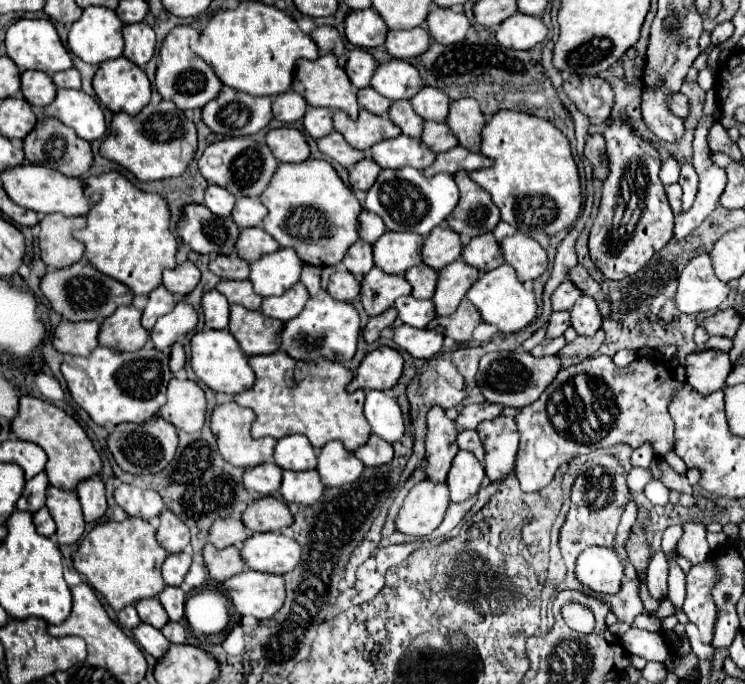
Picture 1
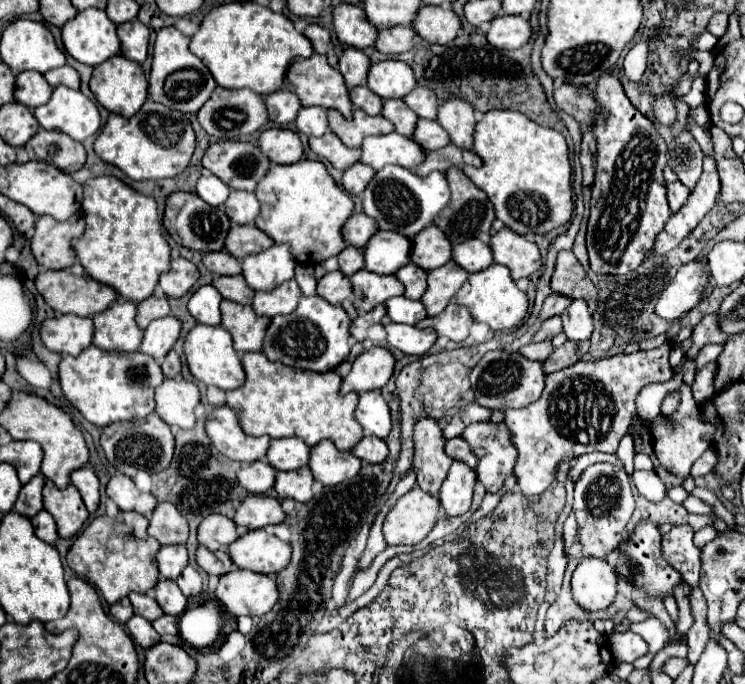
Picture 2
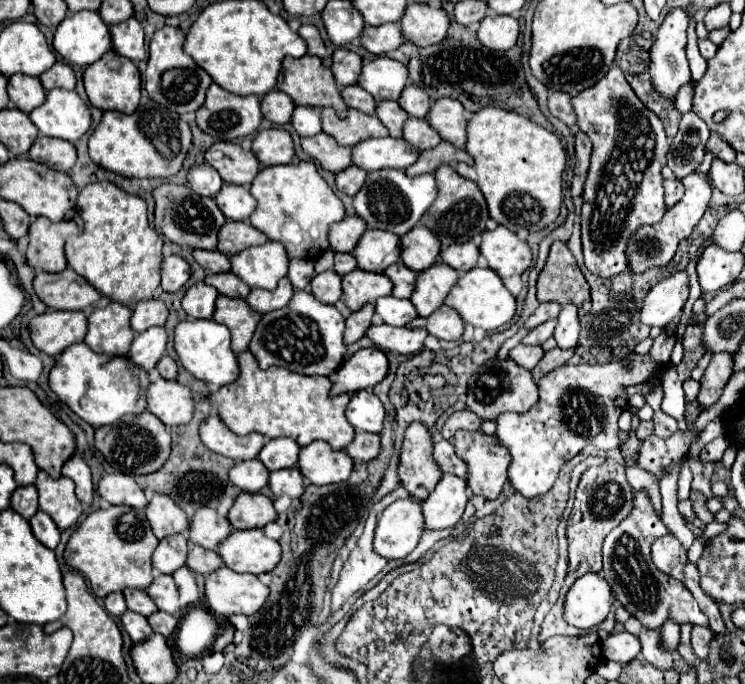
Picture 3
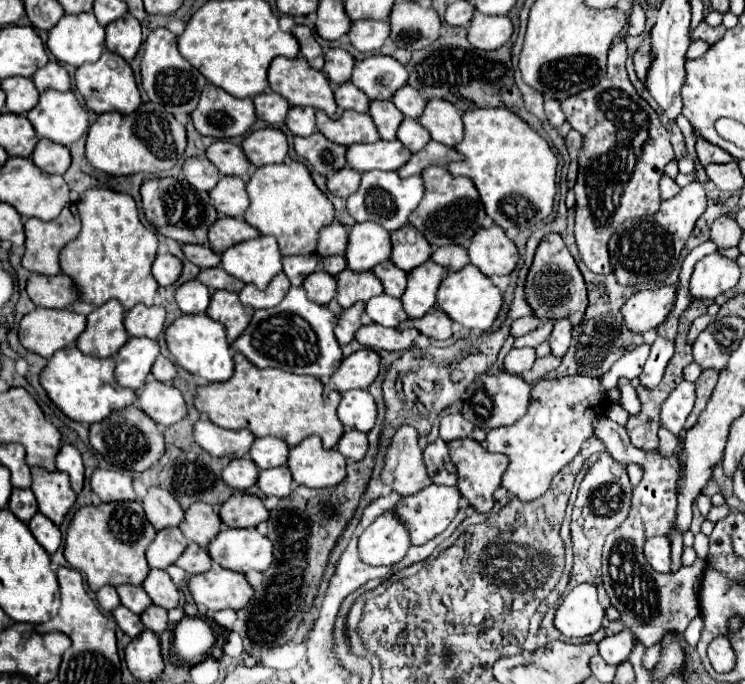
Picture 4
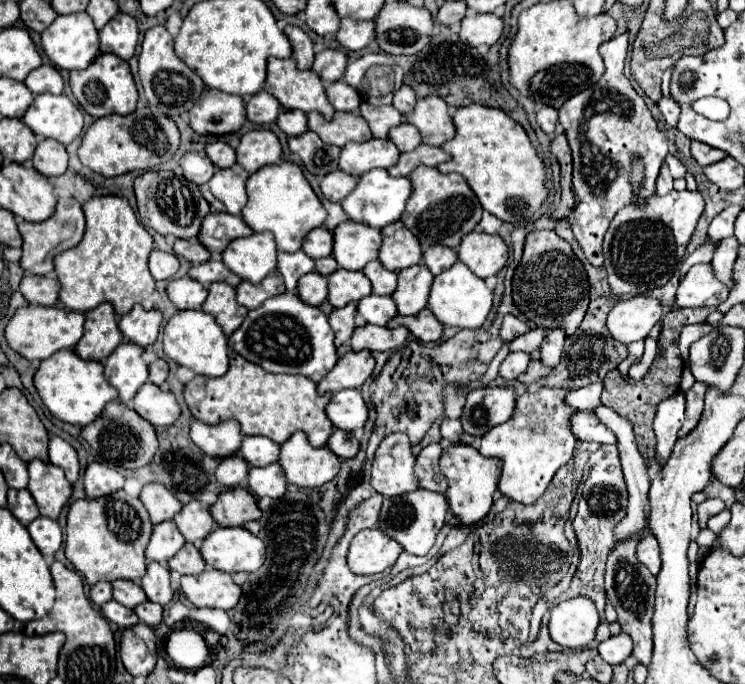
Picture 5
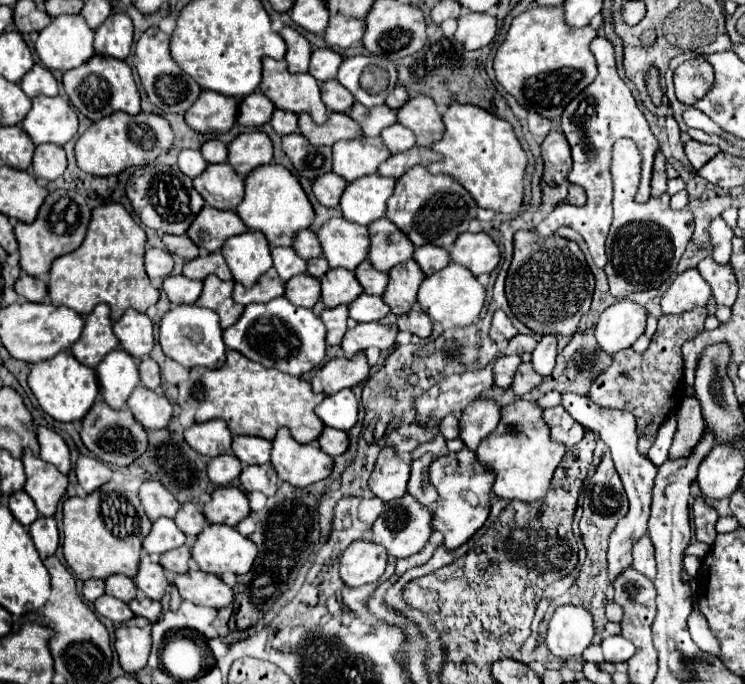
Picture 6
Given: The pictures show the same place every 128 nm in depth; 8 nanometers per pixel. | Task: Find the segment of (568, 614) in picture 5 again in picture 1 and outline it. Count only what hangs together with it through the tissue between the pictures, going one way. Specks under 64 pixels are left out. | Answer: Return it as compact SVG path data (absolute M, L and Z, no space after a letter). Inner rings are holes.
M588 546L576 560L576 578L594 592L618 592L622 576L624 562L614 548Z

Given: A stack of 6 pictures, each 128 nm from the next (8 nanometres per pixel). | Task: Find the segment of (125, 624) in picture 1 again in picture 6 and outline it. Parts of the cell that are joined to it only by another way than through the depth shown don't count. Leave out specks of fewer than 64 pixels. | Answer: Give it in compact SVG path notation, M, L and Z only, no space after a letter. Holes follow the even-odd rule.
M86 580L82 594L84 594L86 600L94 602L94 600L98 600L104 594L104 586L106 586L104 580Z

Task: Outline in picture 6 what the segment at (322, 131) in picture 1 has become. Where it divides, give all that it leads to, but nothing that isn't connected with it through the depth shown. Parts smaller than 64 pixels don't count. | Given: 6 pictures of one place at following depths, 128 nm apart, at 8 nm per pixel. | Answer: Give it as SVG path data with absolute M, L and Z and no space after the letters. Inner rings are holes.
M276 110L270 124L272 124L274 130L276 130L278 134L282 134L282 136L284 136L284 134L298 132L298 116L296 116L294 112L280 112L280 110Z

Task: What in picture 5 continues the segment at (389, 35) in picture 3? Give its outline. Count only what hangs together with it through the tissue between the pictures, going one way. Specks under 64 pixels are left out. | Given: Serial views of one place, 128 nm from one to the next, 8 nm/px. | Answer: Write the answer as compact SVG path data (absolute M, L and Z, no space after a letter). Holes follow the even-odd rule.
M348 20L340 22L336 40L348 50L362 50L376 40L376 24L372 20Z

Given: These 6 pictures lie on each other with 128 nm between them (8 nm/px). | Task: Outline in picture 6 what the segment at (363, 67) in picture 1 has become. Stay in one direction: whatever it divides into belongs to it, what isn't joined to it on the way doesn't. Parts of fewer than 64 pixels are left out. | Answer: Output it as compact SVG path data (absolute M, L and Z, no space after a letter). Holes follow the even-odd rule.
M322 48L322 50L312 52L308 72L318 82L326 82L326 80L332 80L336 76L336 68L340 68L340 64L342 64L342 56L338 52L334 52L332 48Z

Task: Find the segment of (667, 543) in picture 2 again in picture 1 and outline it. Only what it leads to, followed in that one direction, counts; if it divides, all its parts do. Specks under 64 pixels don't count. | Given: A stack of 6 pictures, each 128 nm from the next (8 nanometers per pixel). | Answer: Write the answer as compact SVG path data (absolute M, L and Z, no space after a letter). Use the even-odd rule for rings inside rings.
M686 522L684 534L676 544L680 556L686 556L692 564L698 564L710 556L710 546L706 540L706 526L702 522Z

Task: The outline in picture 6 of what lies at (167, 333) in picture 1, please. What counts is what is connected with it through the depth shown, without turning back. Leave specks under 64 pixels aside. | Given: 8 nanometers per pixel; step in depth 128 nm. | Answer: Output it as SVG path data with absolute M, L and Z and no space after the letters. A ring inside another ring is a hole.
M122 348L112 350L104 356L104 360L96 366L96 376L100 382L102 400L114 410L126 408L126 400L136 386L140 386L138 360L128 356Z

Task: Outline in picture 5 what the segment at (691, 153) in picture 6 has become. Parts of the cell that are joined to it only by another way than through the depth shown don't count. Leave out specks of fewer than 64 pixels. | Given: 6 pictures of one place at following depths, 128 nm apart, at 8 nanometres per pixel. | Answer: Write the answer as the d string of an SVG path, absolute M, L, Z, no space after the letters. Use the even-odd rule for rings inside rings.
M692 142L690 152L692 152L694 160L696 160L700 166L708 166L708 164L720 162L720 160L724 160L724 158L728 156L726 152L720 152L718 148L708 148L708 144L700 144L700 142Z

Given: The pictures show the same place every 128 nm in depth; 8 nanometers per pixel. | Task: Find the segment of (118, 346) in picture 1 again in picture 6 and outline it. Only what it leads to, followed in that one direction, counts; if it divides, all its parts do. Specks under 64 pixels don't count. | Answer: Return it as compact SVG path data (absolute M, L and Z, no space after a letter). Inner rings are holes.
M98 304L92 310L92 314L86 318L84 334L76 344L72 344L70 352L78 362L86 366L98 366L98 362L116 348L118 348L118 340L112 332L110 308L108 304Z

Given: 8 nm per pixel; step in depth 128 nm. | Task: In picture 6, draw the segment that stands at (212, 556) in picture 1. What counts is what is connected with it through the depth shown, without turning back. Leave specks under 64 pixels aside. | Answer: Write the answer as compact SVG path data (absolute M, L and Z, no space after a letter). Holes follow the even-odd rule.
M180 546L176 550L170 550L166 554L160 556L160 564L164 566L164 570L174 572L174 574L184 574L190 570L190 560L192 560L192 552L188 546Z

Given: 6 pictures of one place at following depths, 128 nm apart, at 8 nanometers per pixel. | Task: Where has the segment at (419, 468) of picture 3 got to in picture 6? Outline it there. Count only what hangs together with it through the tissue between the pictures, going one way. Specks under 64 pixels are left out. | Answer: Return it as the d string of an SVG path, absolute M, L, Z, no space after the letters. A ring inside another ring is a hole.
M386 444L370 474L370 490L384 502L396 500L406 494L406 484L410 478L410 464L400 458L396 448Z

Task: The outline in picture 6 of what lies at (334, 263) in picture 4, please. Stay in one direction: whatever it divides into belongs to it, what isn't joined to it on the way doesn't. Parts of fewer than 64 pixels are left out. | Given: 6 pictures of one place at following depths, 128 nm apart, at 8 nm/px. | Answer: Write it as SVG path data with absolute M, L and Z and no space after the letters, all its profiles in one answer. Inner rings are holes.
M324 256L308 260L308 270L306 270L306 272L308 272L310 276L314 276L314 278L322 278L328 270L330 270L330 268L328 268L328 260L324 260Z

